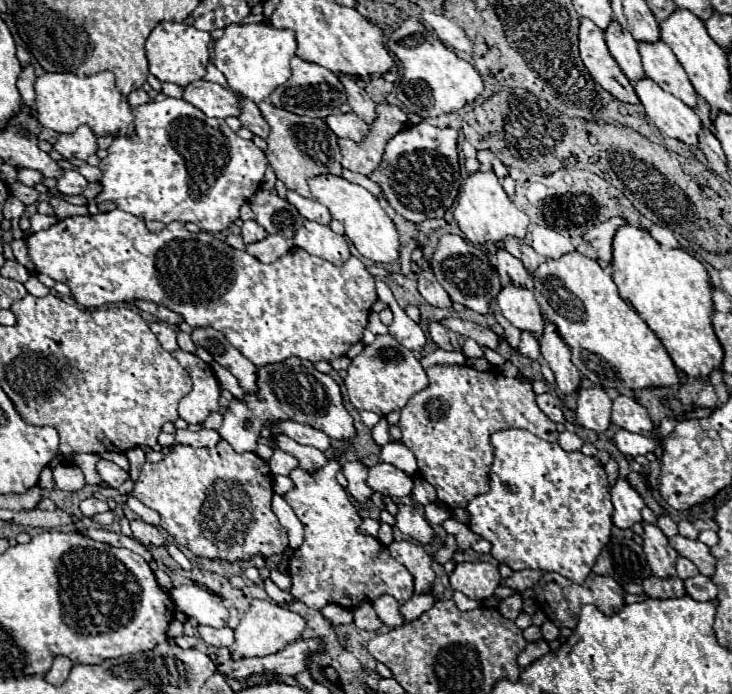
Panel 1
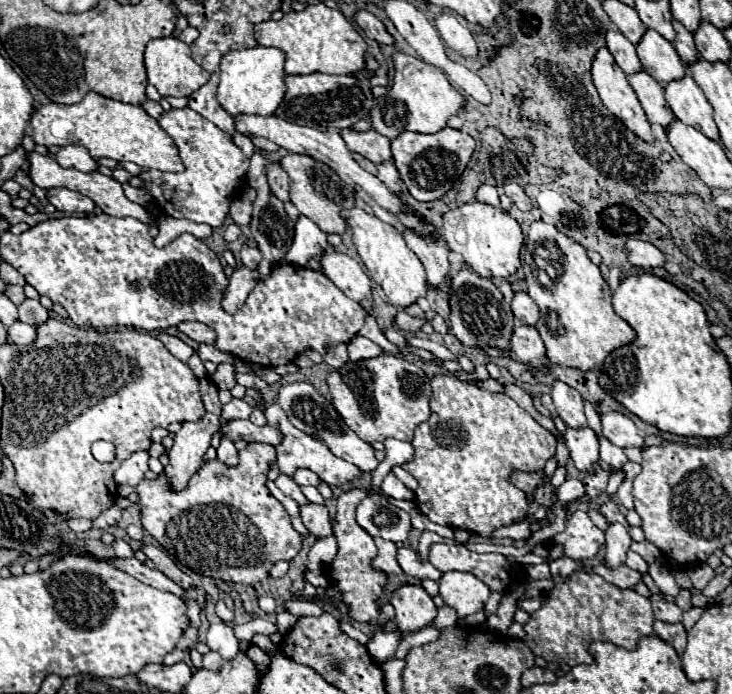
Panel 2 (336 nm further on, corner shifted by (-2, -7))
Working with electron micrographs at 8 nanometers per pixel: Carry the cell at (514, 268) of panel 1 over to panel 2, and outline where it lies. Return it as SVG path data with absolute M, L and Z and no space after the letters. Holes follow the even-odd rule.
M515 293L513 301L511 301L511 311L513 311L515 319L519 319L523 325L535 327L539 321L539 309L527 293Z

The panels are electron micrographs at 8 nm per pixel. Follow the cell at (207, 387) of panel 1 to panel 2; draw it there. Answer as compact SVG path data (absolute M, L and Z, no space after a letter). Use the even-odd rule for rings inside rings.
M201 379L201 397L207 409L207 415L199 421L199 423L183 423L183 427L175 433L175 443L171 447L171 451L167 453L169 463L163 467L163 473L167 475L171 489L175 491L183 491L189 483L189 479L193 477L193 473L197 473L203 467L203 455L211 445L211 435L221 427L221 401L217 397L217 387L211 379Z

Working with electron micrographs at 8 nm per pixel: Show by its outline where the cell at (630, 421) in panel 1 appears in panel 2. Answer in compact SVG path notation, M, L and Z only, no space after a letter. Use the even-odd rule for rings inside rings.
M623 413L601 415L603 437L617 447L643 447L643 435Z

